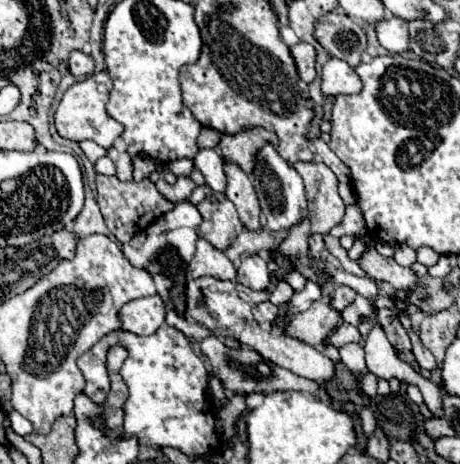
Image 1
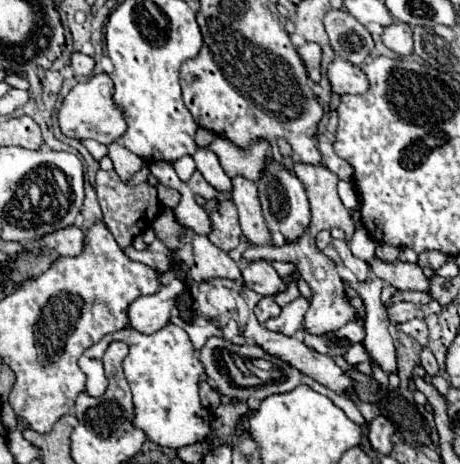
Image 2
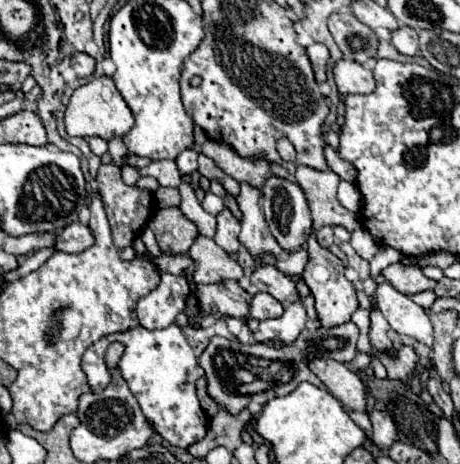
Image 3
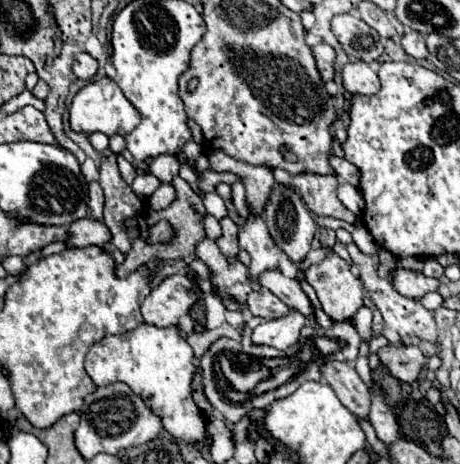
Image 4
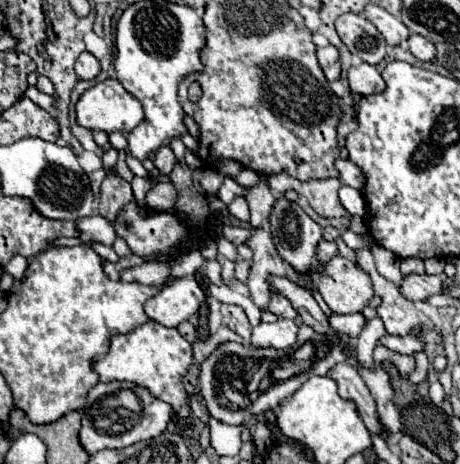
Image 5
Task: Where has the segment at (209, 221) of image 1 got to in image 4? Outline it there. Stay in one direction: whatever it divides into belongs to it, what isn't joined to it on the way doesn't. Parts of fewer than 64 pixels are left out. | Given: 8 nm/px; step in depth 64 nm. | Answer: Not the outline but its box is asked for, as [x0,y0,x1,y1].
[216,218,240,258]

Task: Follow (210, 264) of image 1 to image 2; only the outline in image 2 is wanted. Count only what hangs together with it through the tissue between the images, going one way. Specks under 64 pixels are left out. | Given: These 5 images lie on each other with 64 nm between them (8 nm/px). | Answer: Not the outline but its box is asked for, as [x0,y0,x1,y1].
[190,236,242,282]

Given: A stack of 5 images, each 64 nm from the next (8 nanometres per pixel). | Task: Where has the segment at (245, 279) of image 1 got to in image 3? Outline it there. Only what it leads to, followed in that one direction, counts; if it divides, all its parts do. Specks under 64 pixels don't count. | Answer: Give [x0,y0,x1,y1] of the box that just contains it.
[250,264,302,304]

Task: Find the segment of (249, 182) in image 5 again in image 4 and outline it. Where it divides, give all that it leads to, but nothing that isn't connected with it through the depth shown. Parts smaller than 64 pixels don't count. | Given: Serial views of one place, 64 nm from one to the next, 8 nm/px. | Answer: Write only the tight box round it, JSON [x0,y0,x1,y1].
[198,170,242,194]

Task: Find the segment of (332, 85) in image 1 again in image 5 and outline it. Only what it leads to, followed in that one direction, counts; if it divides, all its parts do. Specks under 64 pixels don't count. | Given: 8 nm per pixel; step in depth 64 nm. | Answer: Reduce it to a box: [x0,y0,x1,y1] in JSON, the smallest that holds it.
[348,62,386,96]

